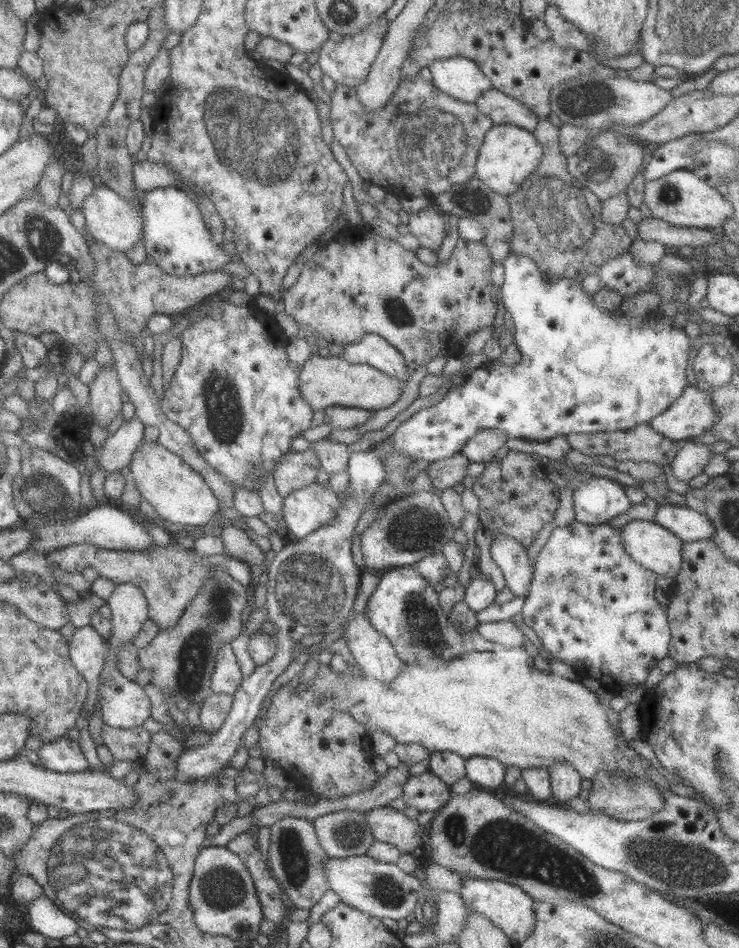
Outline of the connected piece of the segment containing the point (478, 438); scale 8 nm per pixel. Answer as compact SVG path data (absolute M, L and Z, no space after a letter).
M482 428L461 447L461 454L471 462L489 462L495 452L506 444L508 436L497 429Z

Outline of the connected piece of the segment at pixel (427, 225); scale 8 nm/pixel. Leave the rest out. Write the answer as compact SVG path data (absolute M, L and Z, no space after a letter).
M423 208L409 213L407 227L409 234L419 241L419 247L429 249L435 254L447 235L446 223L436 208Z

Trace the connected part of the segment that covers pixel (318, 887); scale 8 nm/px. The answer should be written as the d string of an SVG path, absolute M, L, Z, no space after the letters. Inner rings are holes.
M290 816L270 826L268 857L265 862L280 885L284 897L291 901L293 907L309 911L329 889L329 883L325 880L323 872L323 865L327 859L327 854L318 843L312 821Z

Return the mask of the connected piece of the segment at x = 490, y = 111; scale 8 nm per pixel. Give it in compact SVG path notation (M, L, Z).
M493 88L482 92L474 105L493 125L512 124L528 132L533 132L537 127L538 118L533 112L513 97Z

